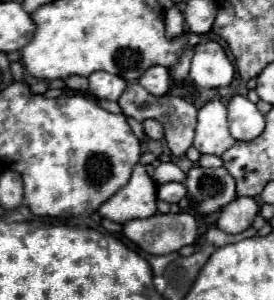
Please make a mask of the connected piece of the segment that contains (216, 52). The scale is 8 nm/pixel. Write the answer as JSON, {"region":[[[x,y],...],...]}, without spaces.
{"region":[[[209,40],[195,46],[189,70],[191,84],[197,88],[221,88],[231,84],[233,74],[235,68],[219,42]]]}

